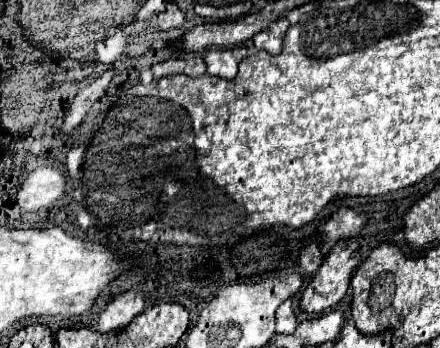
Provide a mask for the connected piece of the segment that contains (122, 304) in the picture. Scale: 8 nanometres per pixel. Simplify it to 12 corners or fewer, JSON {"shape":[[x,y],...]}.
{"shape":[[130,290],[98,316],[98,330],[126,328],[146,308]]}

